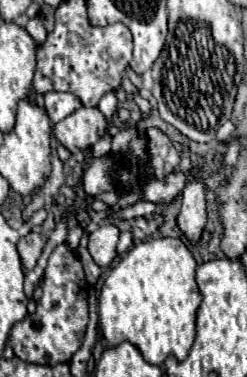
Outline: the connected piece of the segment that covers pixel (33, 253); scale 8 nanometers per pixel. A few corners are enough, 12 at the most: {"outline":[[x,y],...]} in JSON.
{"outline":[[30,231],[18,241],[22,265],[32,269],[46,241]]}

